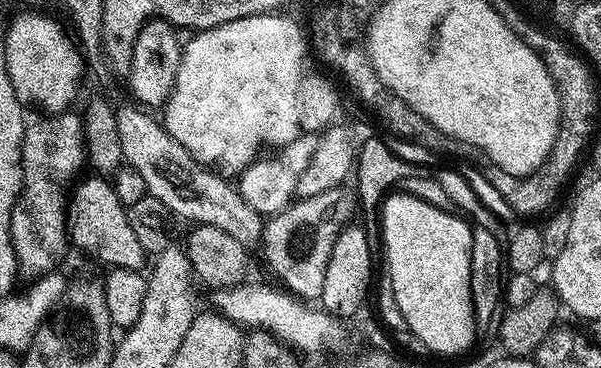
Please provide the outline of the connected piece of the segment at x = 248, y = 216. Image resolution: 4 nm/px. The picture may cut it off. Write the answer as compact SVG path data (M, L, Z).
M119 107L116 110L117 132L120 134L123 162L141 173L147 194L162 201L171 210L172 216L192 219L190 222L195 225L213 225L213 229L231 234L248 249L258 248L263 242L265 215L245 199L234 182L226 183L220 172L198 163L156 116L154 119L146 115L151 113L135 107Z

